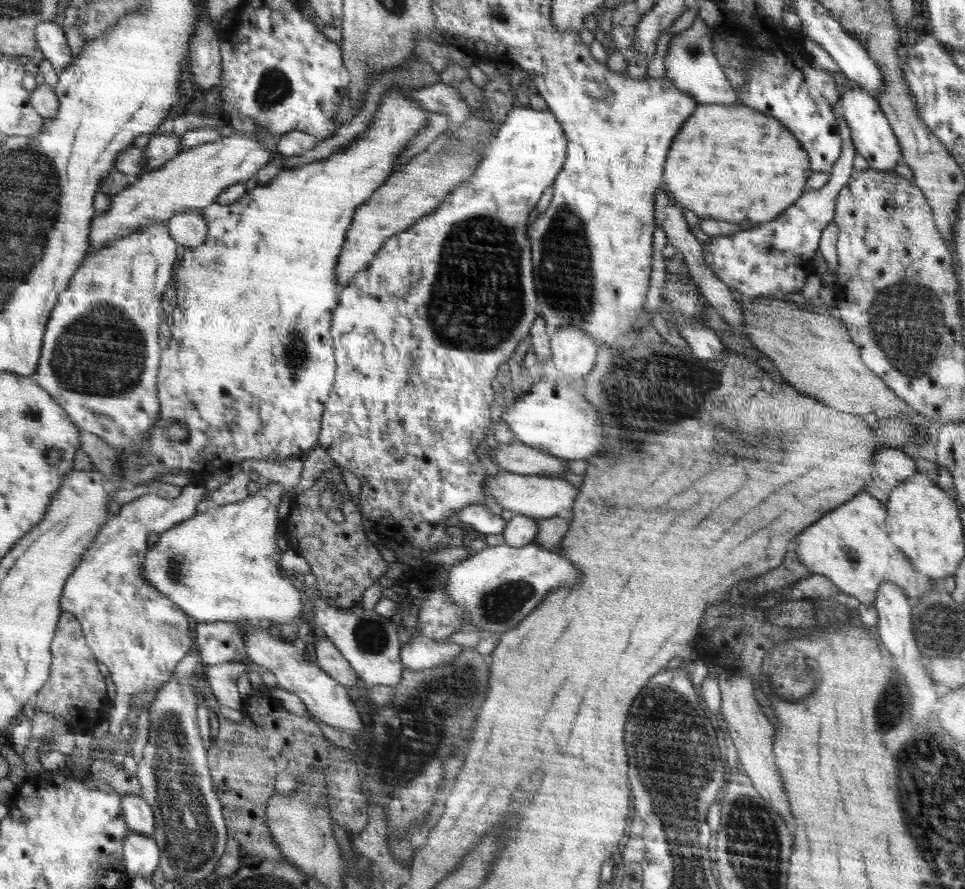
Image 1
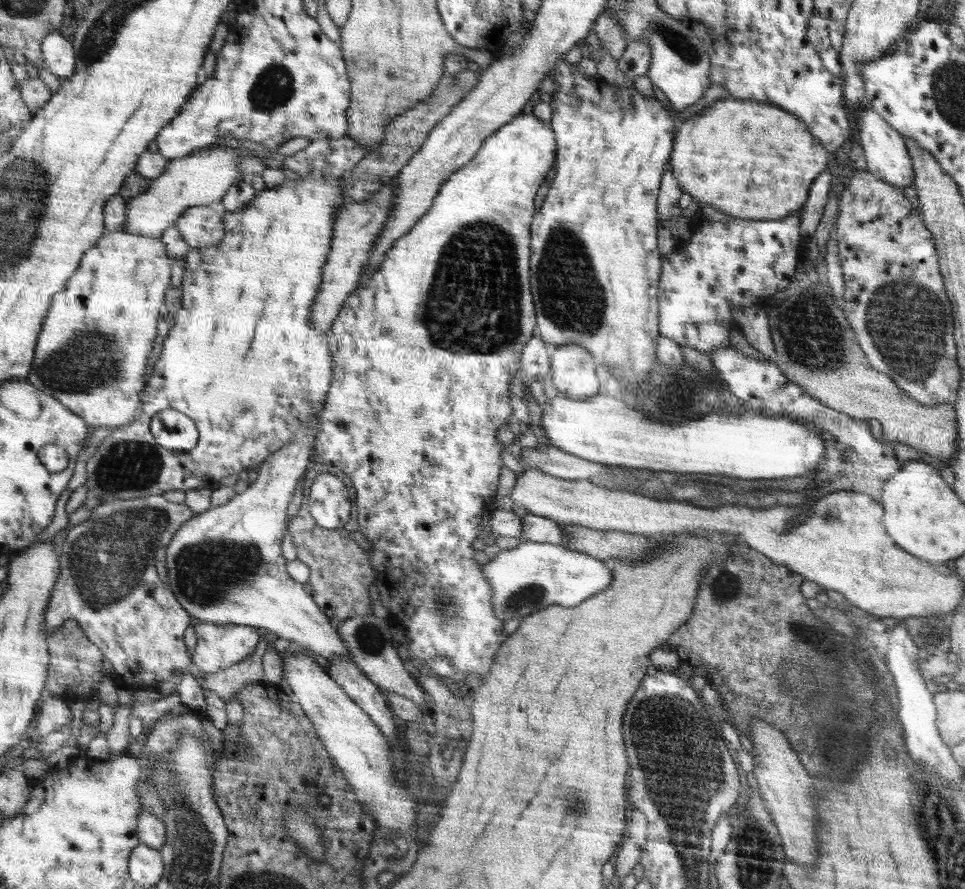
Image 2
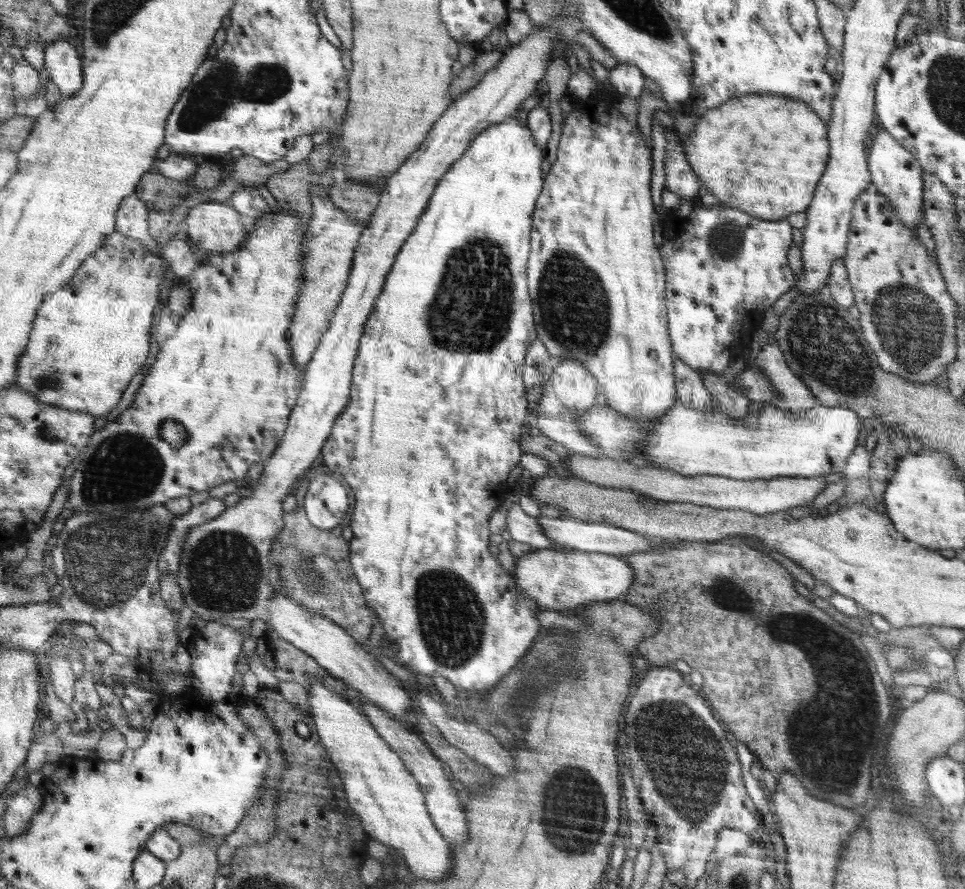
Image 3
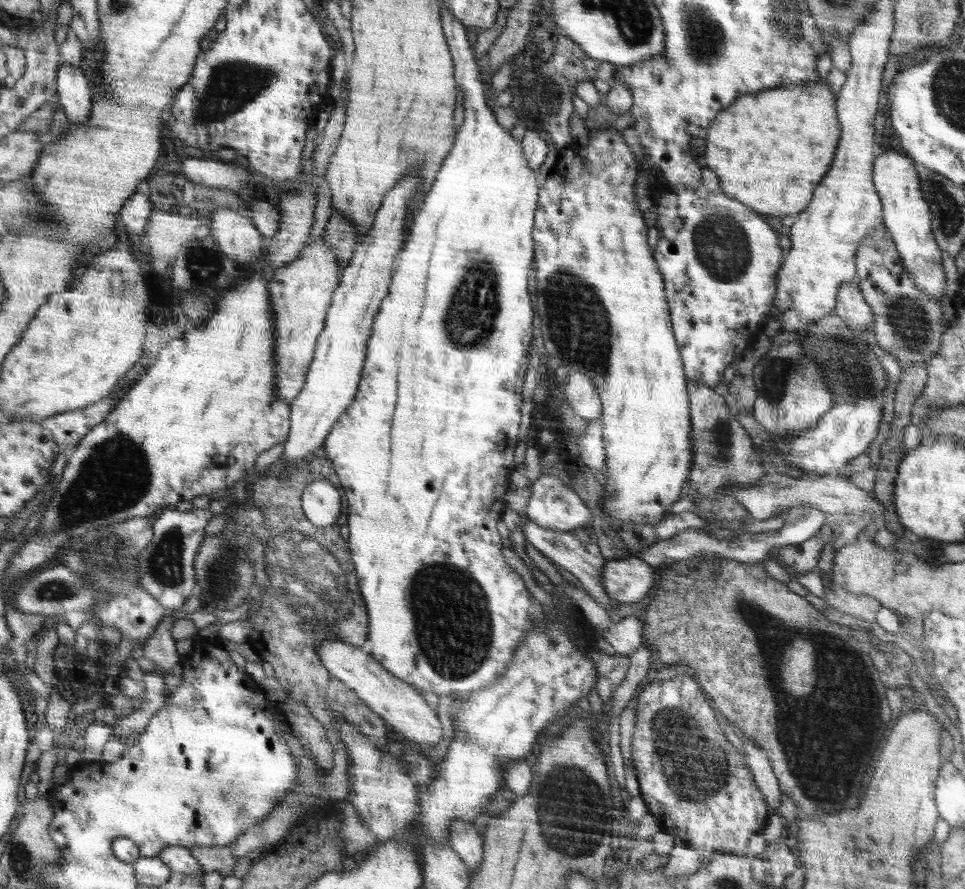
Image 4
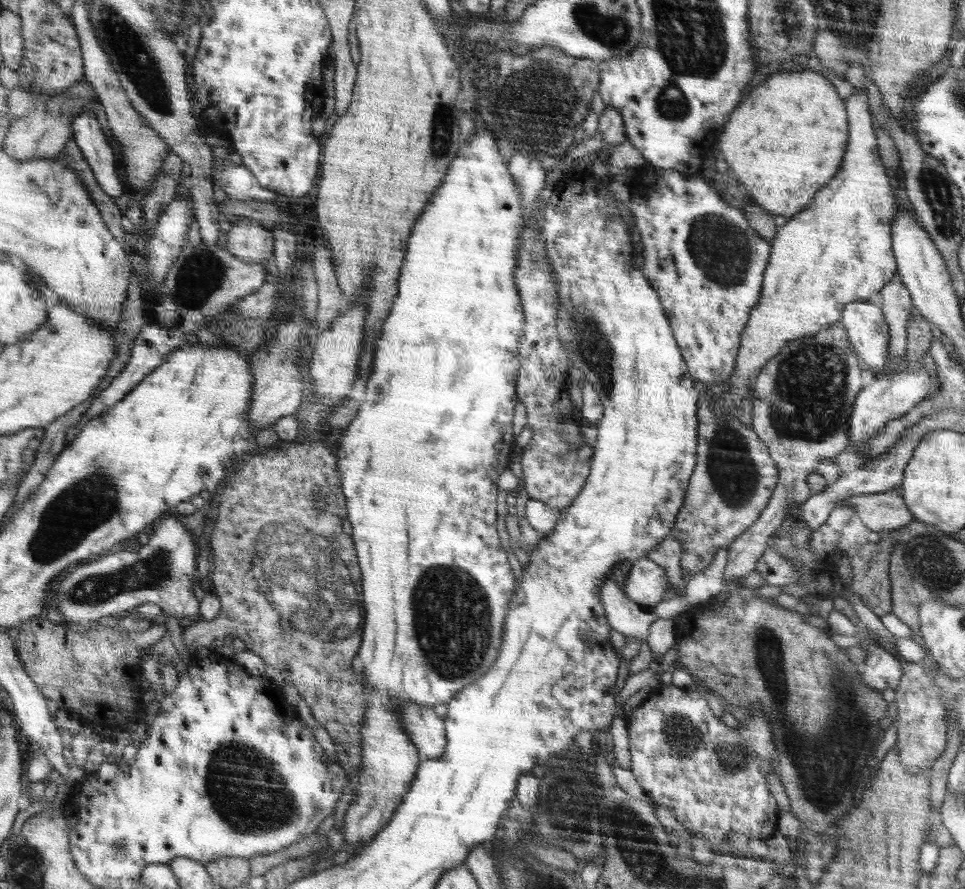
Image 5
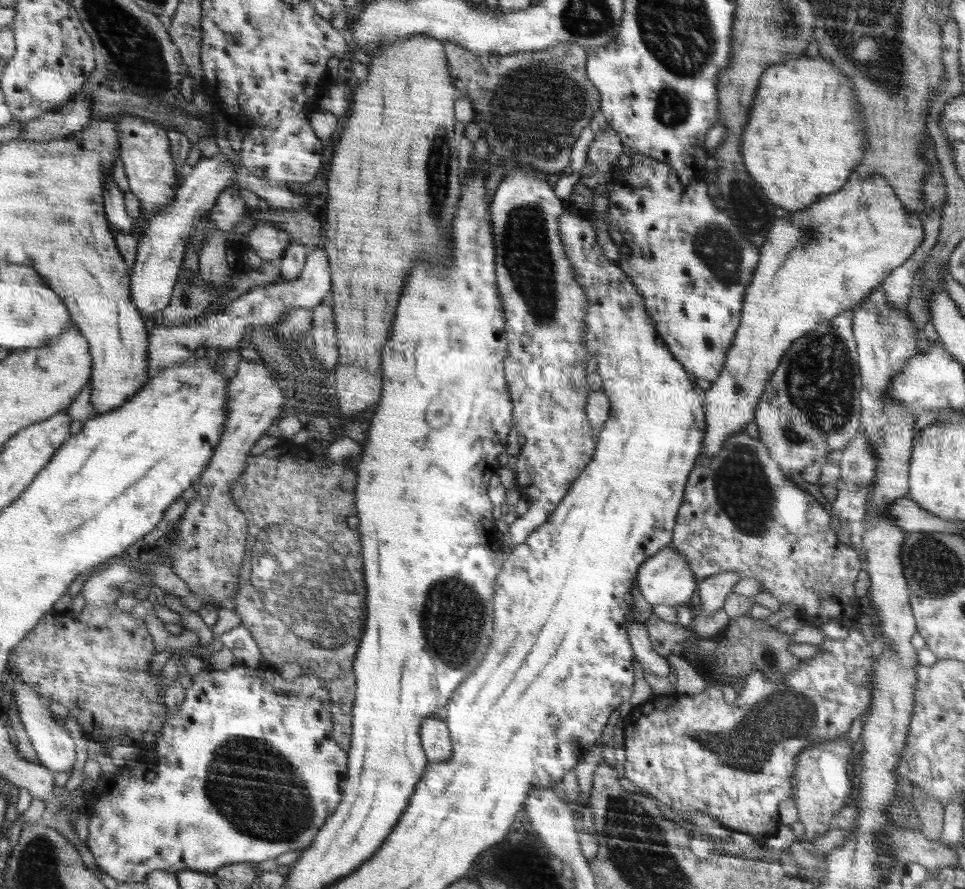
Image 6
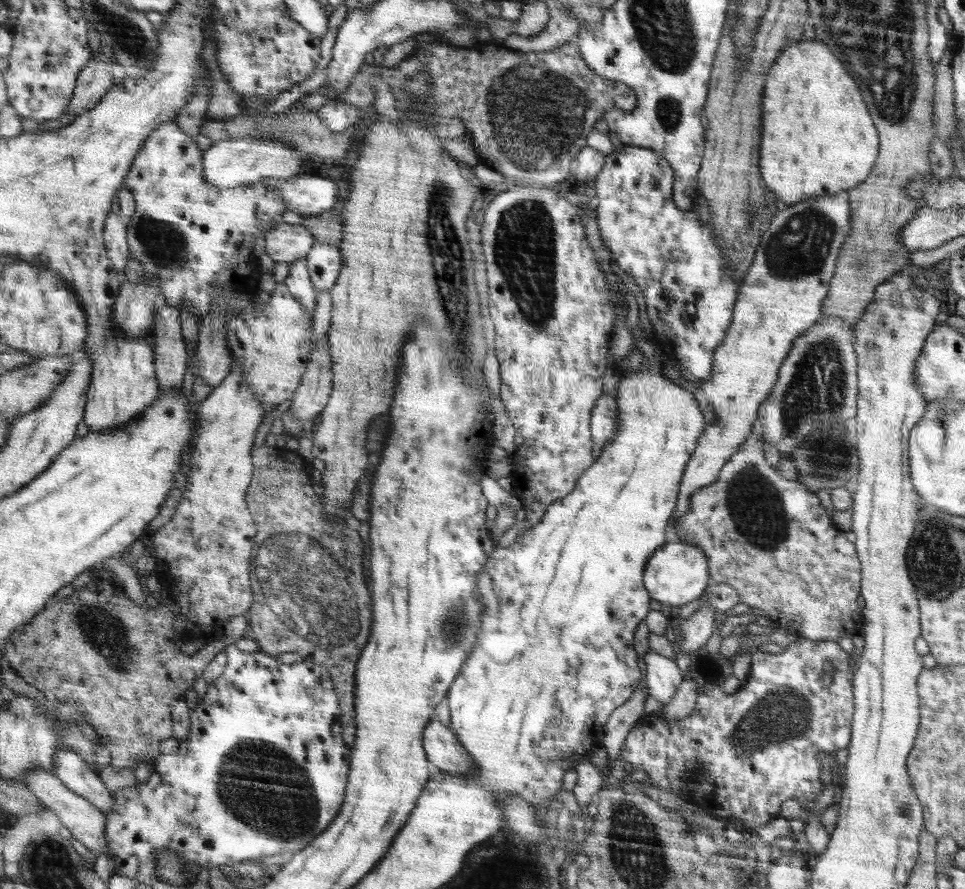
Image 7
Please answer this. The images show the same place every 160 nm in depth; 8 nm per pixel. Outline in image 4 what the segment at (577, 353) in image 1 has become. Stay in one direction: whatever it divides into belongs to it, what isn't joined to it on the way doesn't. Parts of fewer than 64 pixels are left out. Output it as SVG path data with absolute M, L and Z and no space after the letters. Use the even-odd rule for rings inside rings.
M570 371L565 378L561 394L574 414L586 420L601 416L601 400L592 379L580 372Z

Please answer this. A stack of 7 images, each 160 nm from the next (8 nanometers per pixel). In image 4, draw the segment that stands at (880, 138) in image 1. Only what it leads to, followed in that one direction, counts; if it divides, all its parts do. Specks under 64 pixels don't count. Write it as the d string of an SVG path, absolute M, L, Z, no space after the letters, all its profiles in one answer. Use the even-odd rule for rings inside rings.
M886 149L877 158L874 170L874 183L877 184L877 194L884 204L884 226L893 240L906 270L915 280L919 289L936 300L938 304L946 288L946 277L943 271L940 244L932 230L932 212L926 203L917 170L913 166L913 159L904 151Z

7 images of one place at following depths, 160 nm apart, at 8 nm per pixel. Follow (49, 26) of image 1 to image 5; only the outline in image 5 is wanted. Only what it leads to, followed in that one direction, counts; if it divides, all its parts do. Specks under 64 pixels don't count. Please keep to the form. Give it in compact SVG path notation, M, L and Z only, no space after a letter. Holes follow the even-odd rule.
M82 111L76 115L73 120L73 129L76 140L82 147L90 168L94 170L100 186L116 204L128 187L118 176L119 165L114 161L114 150L107 135L104 134L104 128L96 112Z

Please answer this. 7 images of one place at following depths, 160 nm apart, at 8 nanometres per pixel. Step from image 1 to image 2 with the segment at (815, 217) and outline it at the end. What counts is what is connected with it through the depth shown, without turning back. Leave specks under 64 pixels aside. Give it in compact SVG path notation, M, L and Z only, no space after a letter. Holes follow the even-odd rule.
M800 210L798 214L792 213L781 219L754 221L732 217L730 223L695 222L686 249L667 254L666 262L662 256L658 288L660 334L681 345L696 348L704 356L710 356L716 349L730 347L730 329L737 328L733 320L734 308L760 307L759 303L763 304L790 284L800 262L800 240Z

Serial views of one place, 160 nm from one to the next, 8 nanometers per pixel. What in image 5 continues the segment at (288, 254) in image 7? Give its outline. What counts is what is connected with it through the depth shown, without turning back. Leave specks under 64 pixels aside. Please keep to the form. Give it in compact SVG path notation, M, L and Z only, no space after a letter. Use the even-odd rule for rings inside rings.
M241 218L232 223L226 240L226 251L248 263L260 263L272 257L276 238L260 220Z

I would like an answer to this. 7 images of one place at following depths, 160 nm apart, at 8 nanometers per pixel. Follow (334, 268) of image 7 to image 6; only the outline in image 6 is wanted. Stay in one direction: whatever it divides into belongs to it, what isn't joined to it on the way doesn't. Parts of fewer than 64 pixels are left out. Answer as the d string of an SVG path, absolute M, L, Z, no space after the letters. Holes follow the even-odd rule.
M322 246L311 247L306 257L305 267L297 279L289 281L282 278L276 283L255 287L242 296L231 297L227 301L228 307L224 312L198 318L198 321L192 319L190 323L182 327L176 325L169 327L164 324L155 326L150 330L151 361L149 365L155 370L180 366L184 361L195 356L198 346L203 346L210 351L218 346L224 349L240 348L244 344L241 338L246 326L275 326L294 309L312 310L318 304L322 304L329 292L331 292L331 274L326 251Z

